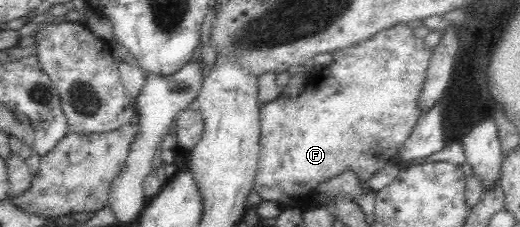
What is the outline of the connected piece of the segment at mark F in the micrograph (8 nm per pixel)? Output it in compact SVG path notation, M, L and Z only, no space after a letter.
M408 23L392 25L366 41L334 49L330 53L331 63L308 75L305 91L298 92L298 97L279 95L274 101L264 102L261 107L260 151L253 191L262 200L274 202L282 210L307 208L316 203L316 186L344 171L352 171L360 183L367 183L388 164L400 163L402 144L424 114L418 105L418 98L426 81L433 49L425 46L422 37L415 36Z

